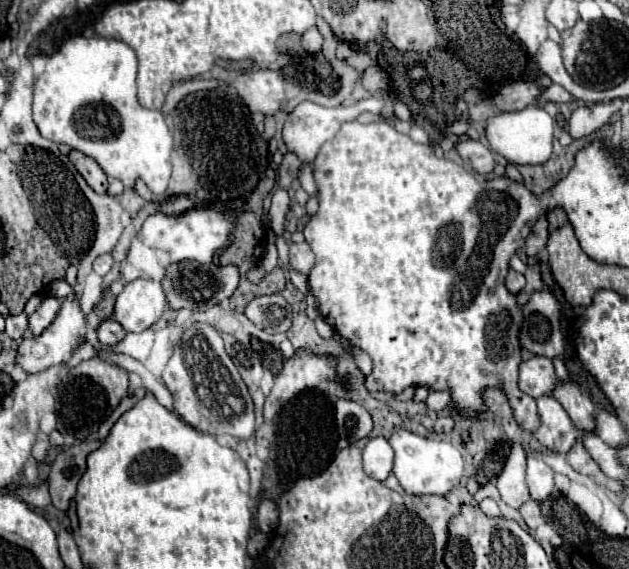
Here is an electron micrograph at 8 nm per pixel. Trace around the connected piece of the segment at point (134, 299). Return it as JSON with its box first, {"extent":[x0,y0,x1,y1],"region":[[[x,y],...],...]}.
{"extent":[114,279,166,331],"region":[[[136,279],[116,297],[114,317],[126,331],[144,331],[162,317],[164,309],[166,293],[162,293],[162,283]]]}

